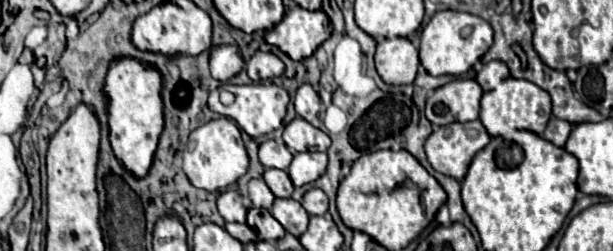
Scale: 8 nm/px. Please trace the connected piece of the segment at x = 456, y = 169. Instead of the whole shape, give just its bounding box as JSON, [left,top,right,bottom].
[426,119,490,181]

